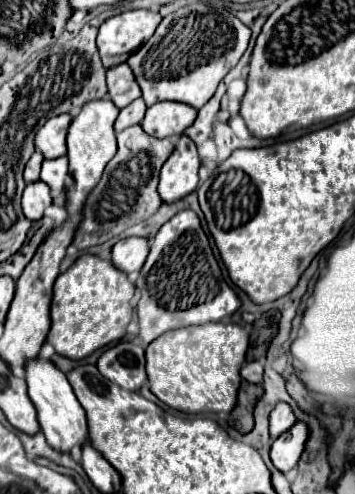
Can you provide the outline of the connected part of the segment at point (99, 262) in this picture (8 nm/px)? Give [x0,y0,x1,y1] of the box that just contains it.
[46,255,134,359]

